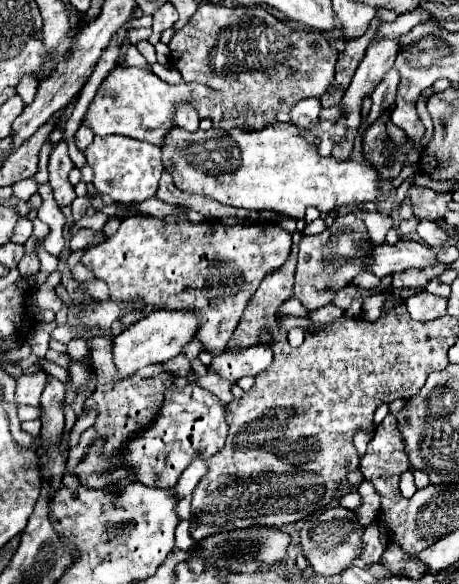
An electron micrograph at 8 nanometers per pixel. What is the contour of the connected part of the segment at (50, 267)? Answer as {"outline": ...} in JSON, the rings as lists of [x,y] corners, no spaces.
{"outline":[[[36,240],[36,252],[40,261],[40,270],[44,270],[44,272],[48,272],[48,274],[54,272],[56,266],[58,266],[58,258],[52,256],[52,254],[48,254],[48,252],[42,248],[40,240]]]}

